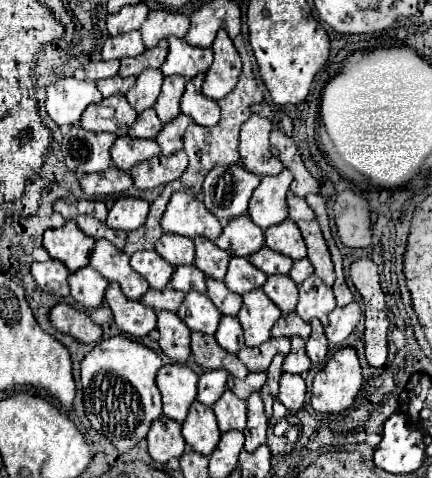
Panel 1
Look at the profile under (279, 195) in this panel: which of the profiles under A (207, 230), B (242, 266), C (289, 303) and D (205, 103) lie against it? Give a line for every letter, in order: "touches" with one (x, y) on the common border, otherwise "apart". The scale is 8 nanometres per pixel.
A: apart
B: apart
C: apart
D: apart

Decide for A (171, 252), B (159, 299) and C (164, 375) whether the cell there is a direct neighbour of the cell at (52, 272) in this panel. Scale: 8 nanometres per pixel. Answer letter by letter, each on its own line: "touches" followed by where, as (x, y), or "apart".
A: apart
B: apart
C: apart

